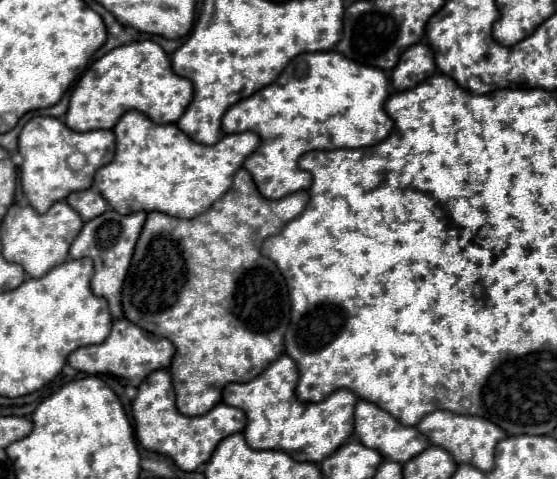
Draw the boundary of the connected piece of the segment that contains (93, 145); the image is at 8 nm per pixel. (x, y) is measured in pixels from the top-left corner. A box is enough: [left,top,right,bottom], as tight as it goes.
[19,116,115,212]

